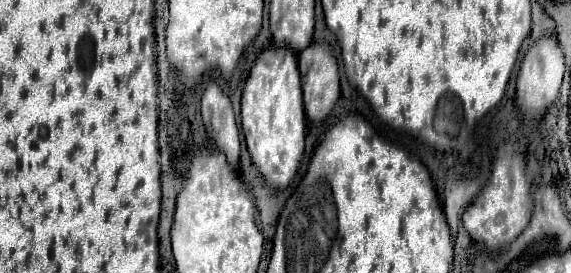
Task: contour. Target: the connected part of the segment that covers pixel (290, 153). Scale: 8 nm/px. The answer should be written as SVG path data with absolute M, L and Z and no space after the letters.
M271 45L257 55L241 93L241 127L247 151L263 179L271 189L285 189L295 177L305 149L305 111L293 49Z

